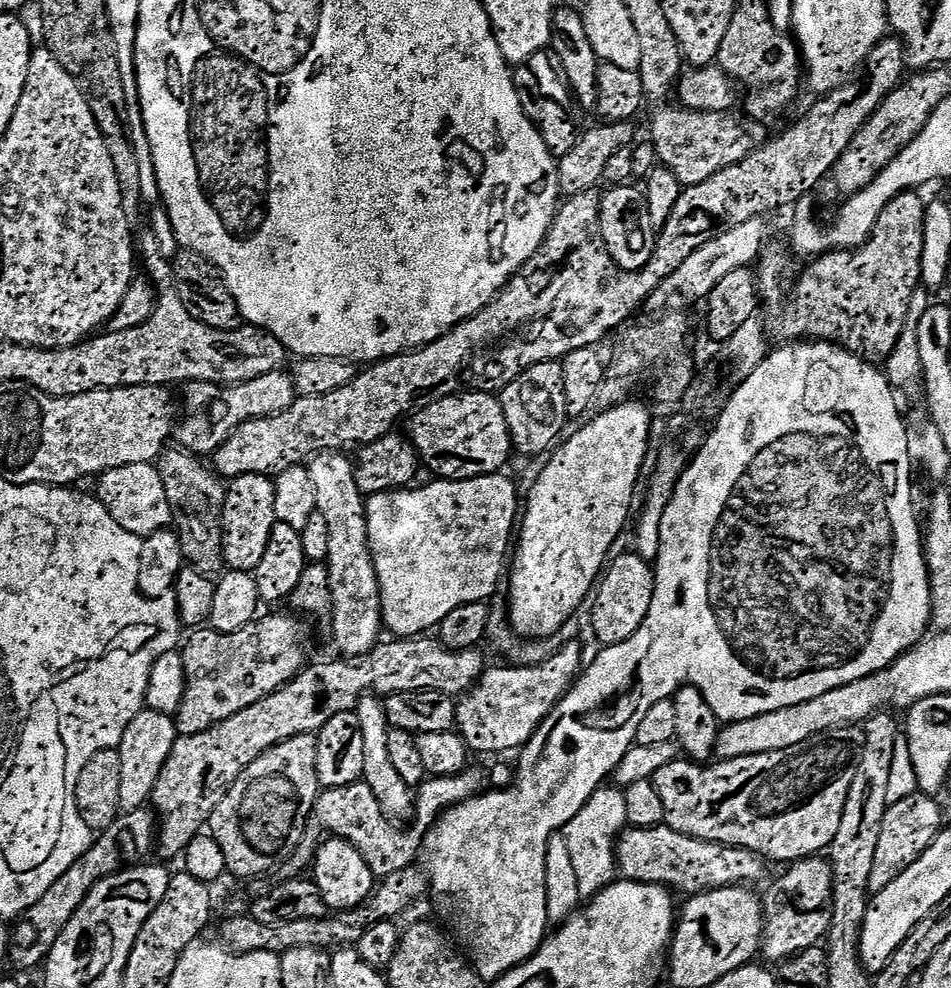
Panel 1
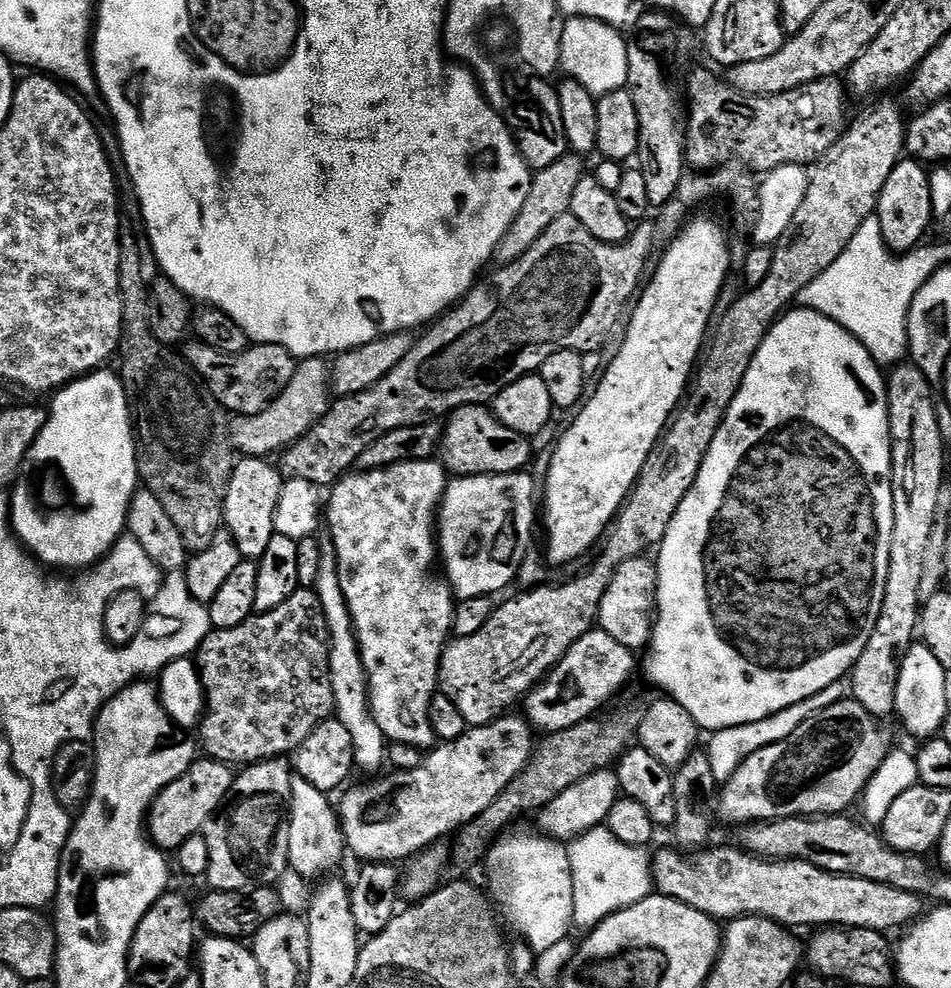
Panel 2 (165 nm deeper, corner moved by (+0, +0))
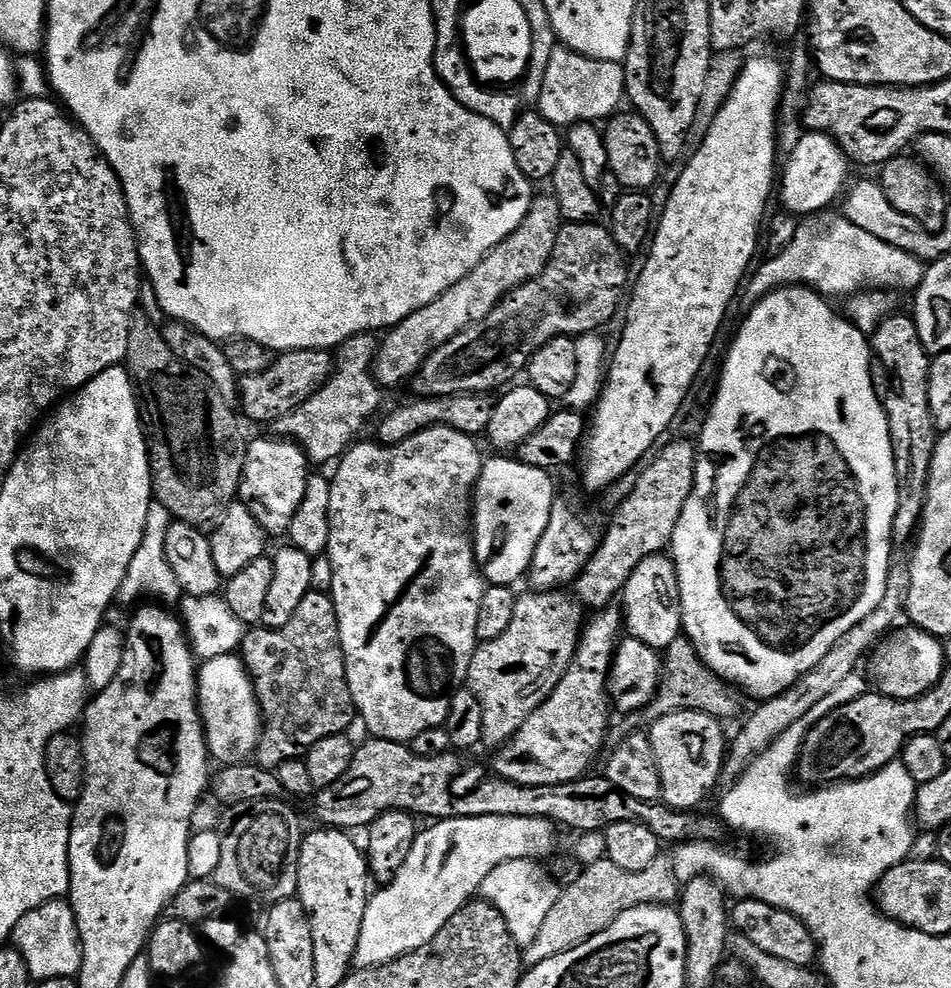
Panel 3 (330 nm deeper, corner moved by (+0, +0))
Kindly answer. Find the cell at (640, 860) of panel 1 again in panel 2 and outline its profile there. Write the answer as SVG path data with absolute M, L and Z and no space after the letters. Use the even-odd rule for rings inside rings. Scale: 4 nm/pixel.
M710 846L691 854L671 847L651 857L650 875L655 891L711 916L717 922L731 922L741 916L763 916L765 920L773 920L792 930L839 926L849 930L869 928L888 934L891 928L911 925L921 915L921 897L866 878L836 876L810 862L765 860L739 846Z

